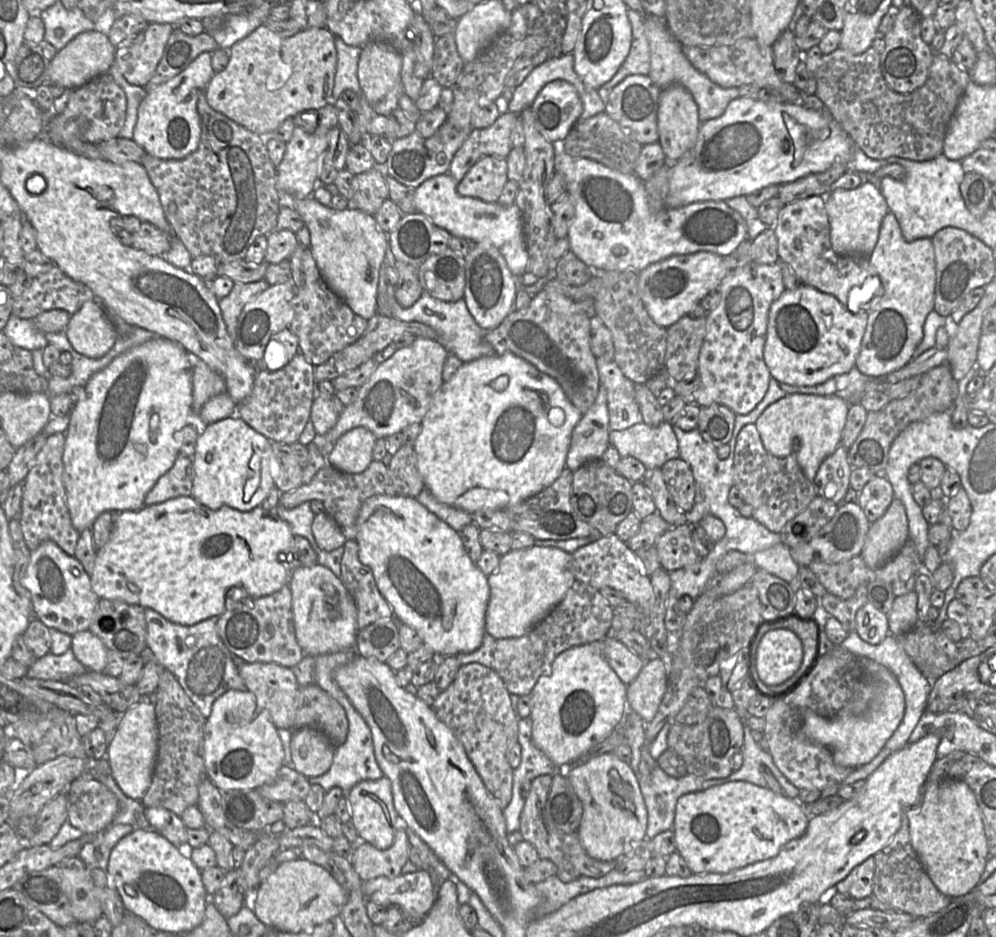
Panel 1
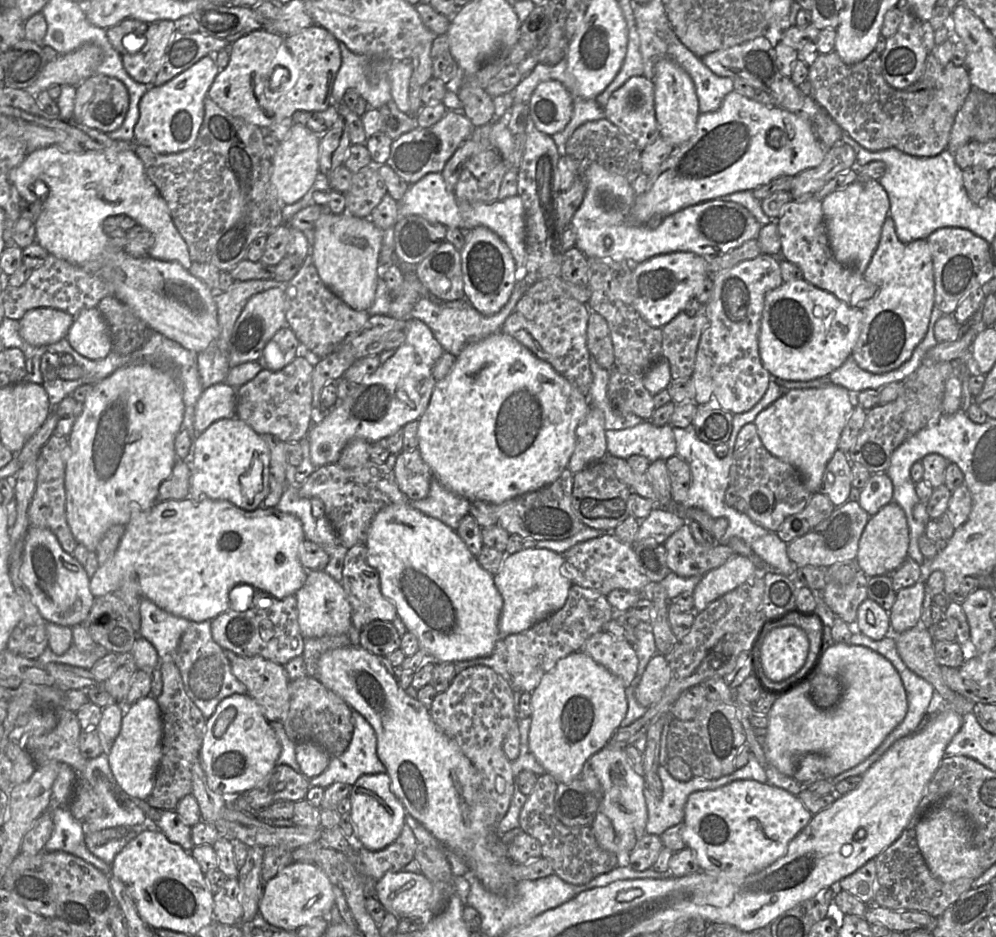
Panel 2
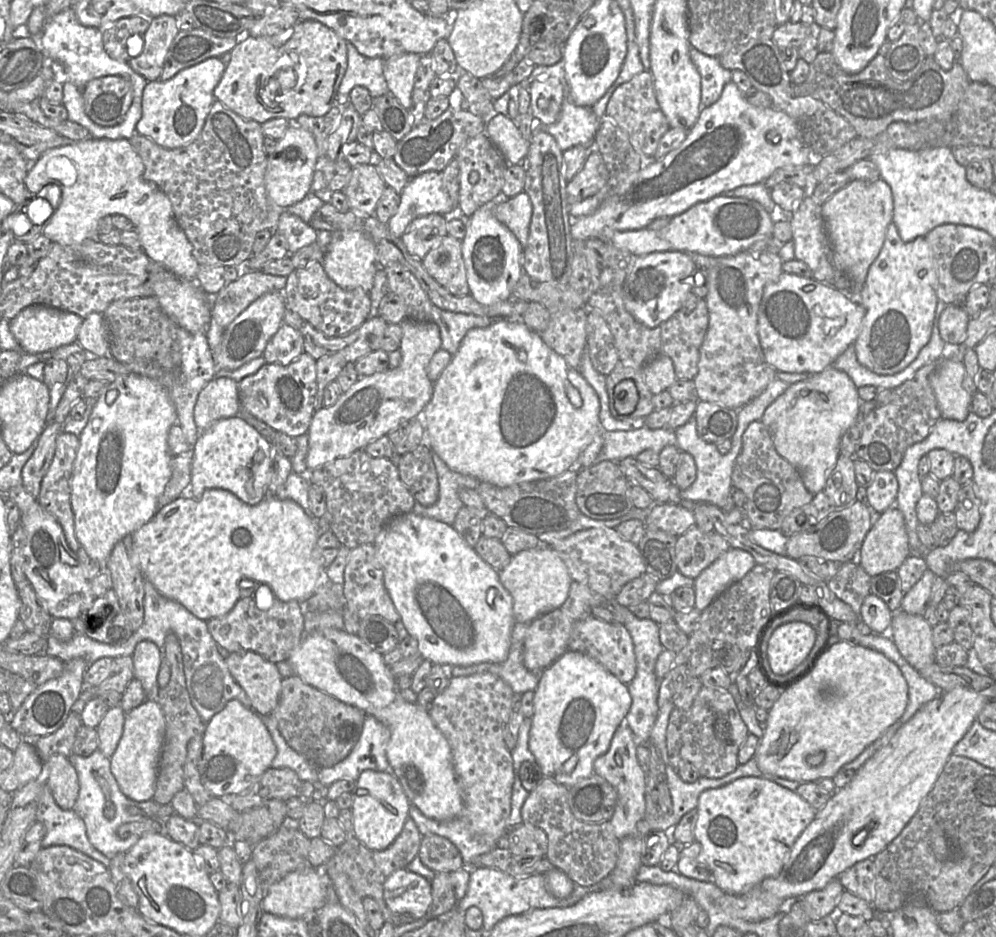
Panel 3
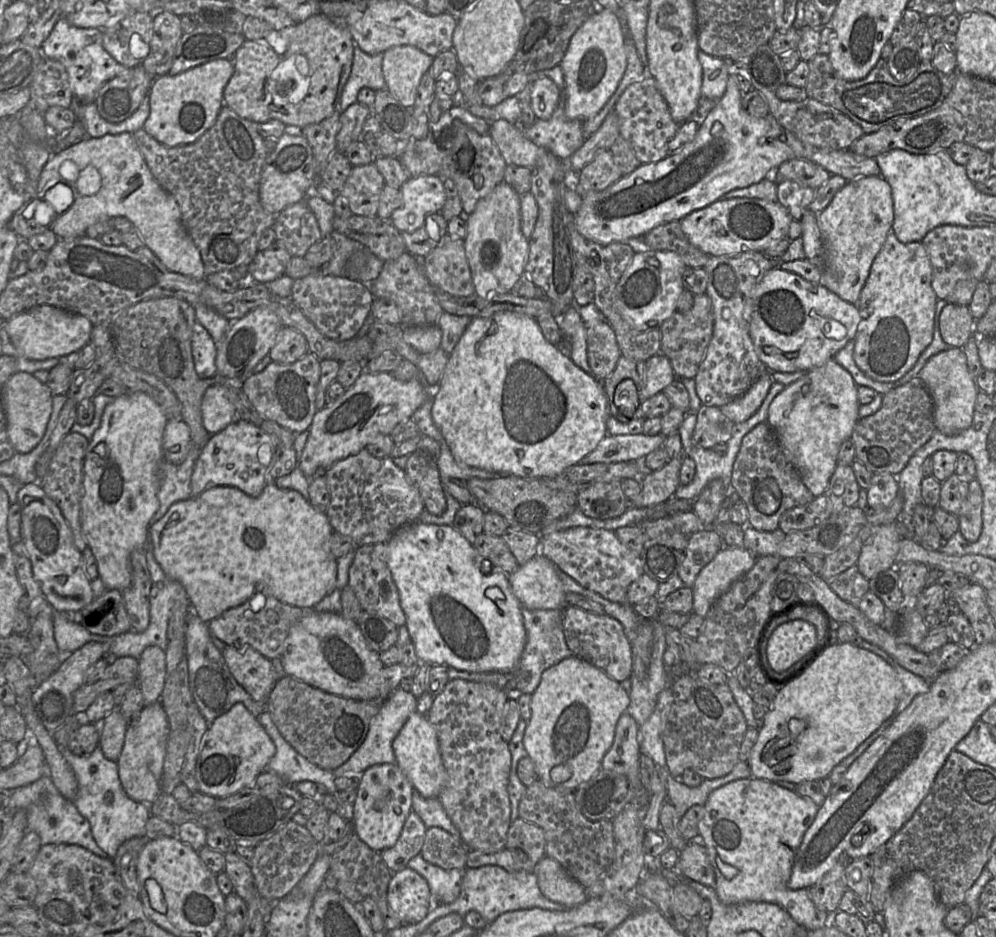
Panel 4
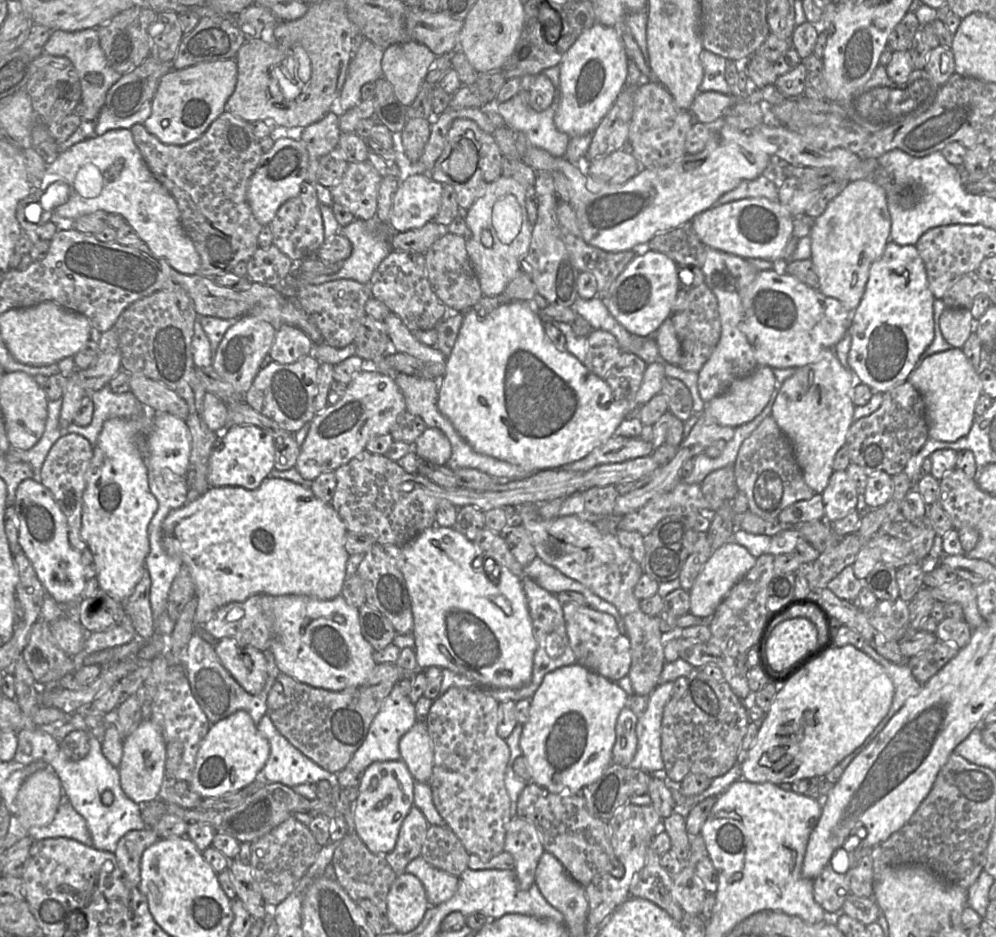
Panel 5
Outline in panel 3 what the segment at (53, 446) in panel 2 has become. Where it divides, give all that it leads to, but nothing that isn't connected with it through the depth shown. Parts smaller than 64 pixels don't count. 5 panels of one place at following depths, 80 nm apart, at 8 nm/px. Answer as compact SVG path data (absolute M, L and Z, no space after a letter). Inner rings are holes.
M62 432L56 439L56 448L51 464L43 477L40 485L40 491L37 497L38 503L41 507L51 514L60 524L67 545L76 552L80 547L80 543L75 535L74 528L74 514L71 507L71 476L73 471L73 464L79 448L79 436Z

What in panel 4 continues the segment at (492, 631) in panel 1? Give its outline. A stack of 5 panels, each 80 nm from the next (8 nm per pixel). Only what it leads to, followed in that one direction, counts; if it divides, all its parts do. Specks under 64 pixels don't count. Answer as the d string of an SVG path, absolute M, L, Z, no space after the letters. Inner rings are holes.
M539 553L508 575L512 591L524 608L546 610L568 606L557 568Z

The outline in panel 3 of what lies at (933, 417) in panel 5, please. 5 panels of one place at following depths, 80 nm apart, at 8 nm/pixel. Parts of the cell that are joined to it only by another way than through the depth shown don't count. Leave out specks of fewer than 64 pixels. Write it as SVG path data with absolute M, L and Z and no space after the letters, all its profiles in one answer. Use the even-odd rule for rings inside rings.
M943 359L931 375L931 386L937 399L941 417L964 421L971 411L972 395L963 387L963 362Z

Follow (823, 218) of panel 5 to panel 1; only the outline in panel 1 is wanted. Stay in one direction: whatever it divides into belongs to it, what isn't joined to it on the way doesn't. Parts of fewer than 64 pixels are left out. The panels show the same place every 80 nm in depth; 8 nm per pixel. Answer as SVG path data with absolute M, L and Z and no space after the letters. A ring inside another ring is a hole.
M865 179L855 189L837 188L825 196L830 225L831 246L841 256L869 258L879 236L883 218L889 212L887 203L874 179Z

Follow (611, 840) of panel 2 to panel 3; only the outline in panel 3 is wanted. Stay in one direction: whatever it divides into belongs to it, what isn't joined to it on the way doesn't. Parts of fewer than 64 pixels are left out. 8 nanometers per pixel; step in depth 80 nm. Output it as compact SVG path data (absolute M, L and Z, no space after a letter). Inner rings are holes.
M622 723L615 732L607 752L599 756L593 764L594 774L605 778L617 791L617 803L609 822L619 840L634 834L637 823L645 818L646 813L646 775L639 765L636 747L637 740L631 729Z

